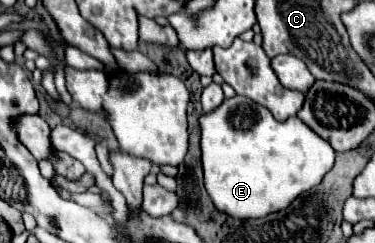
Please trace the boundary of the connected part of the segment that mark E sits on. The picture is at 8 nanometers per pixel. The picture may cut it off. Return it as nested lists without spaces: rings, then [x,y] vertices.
[[[241,95],[225,99],[211,113],[203,113],[199,127],[205,189],[215,209],[239,221],[285,209],[295,197],[319,185],[335,161],[333,147],[311,133],[299,117],[279,123],[263,105]]]

